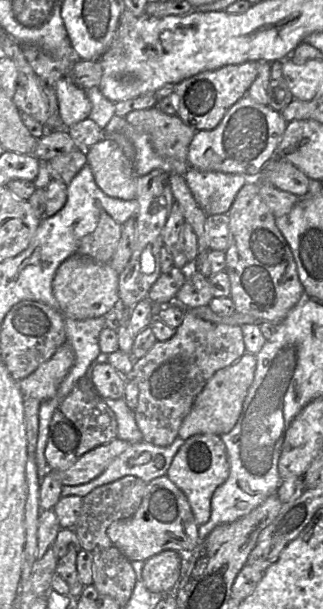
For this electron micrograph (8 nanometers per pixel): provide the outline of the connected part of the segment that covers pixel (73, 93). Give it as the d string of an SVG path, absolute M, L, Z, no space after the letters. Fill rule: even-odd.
M69 76L60 78L56 83L59 114L65 129L89 118L92 105L84 89L78 87Z

